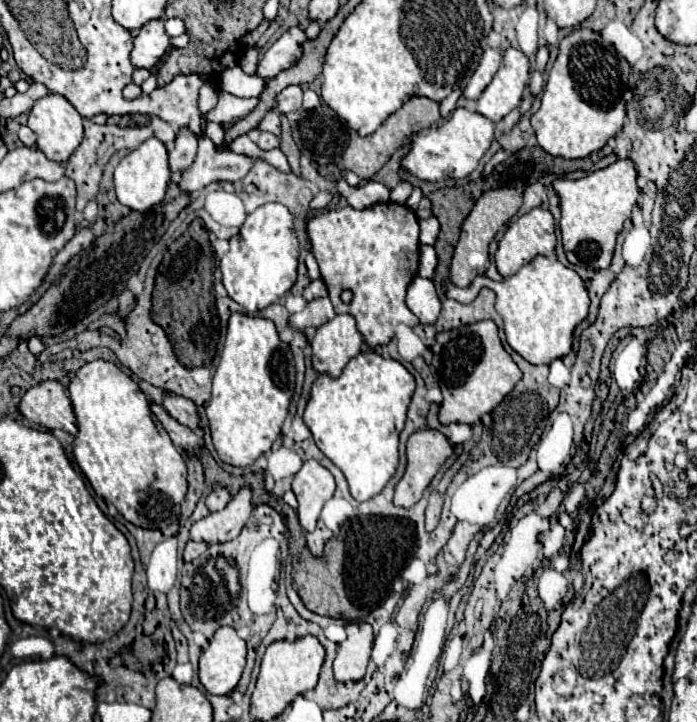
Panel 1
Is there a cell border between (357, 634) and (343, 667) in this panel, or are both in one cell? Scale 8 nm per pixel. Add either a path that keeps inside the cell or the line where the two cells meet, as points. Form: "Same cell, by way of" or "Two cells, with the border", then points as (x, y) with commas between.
Same cell, by way of (350, 651)

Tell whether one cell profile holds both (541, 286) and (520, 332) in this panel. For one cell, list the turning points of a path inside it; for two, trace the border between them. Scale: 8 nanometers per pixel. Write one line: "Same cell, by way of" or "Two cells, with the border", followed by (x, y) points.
Same cell, by way of (528, 309)

